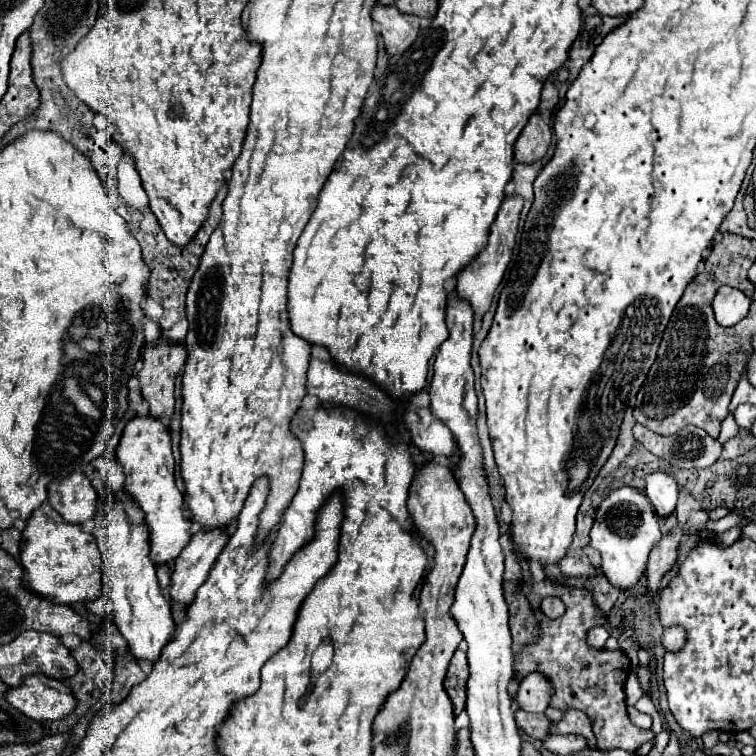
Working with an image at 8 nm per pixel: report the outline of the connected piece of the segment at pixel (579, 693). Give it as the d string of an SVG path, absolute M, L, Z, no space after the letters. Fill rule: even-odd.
M543 579L541 583L531 581L531 593L527 595L535 615L541 623L541 637L537 643L527 645L521 653L515 655L515 677L523 679L525 675L539 671L553 683L553 699L551 705L559 709L577 707L589 715L593 721L593 733L597 737L599 749L625 749L637 751L641 743L647 743L655 737L653 731L639 729L631 723L625 705L623 685L631 671L629 657L623 651L607 651L607 649L593 649L585 643L587 629L601 625L605 615L593 607L591 593L585 589L571 589L565 585L557 585L551 579ZM545 597L559 597L565 603L565 613L557 619L549 619L541 611L541 601ZM575 645L575 649L573 649Z

